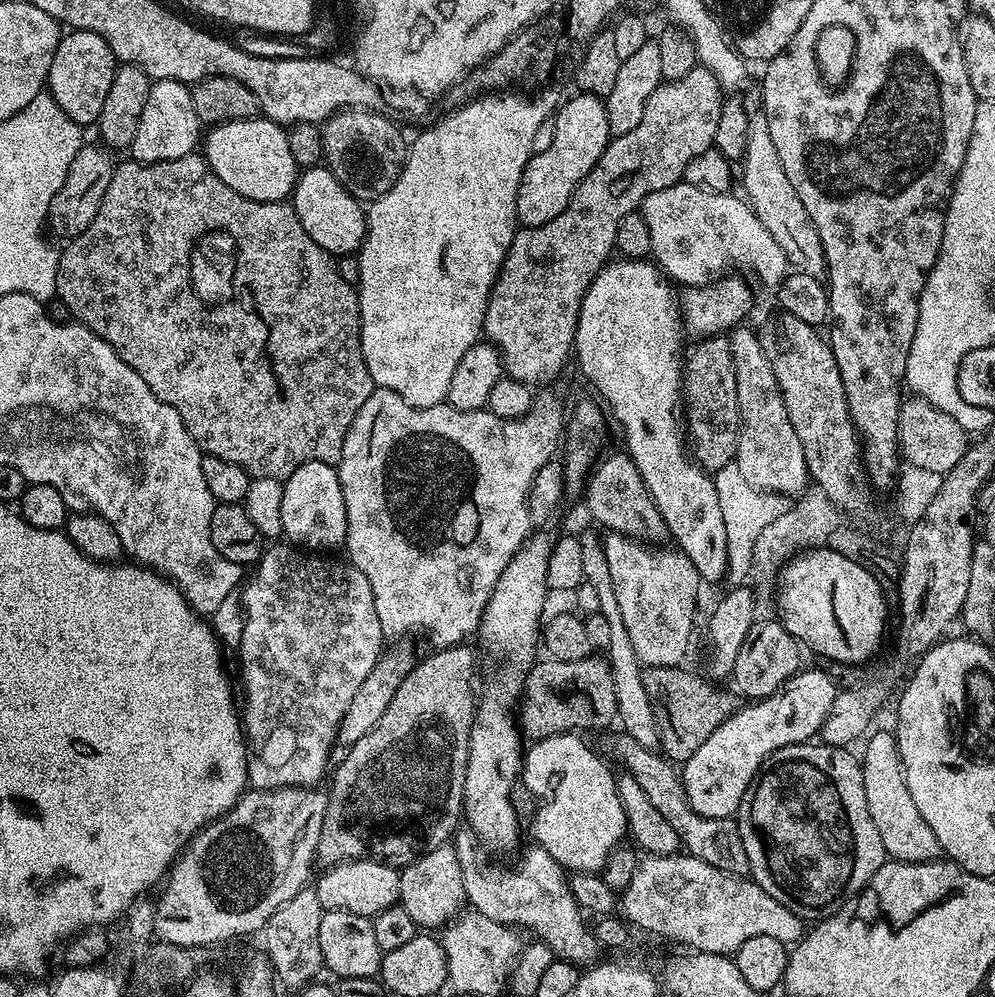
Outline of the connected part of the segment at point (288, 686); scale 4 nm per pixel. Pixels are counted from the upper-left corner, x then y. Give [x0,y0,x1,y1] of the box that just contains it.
[238,542,386,788]

